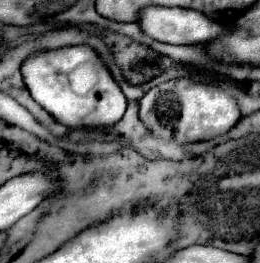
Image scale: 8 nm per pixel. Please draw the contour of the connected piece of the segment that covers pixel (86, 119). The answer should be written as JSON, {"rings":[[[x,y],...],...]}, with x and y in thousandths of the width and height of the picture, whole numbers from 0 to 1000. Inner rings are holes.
{"rings":[[[342,175],[150,198],[88,243],[88,297],[119,365],[258,487],[412,487],[450,471],[488,411],[488,380],[450,312]]]}

